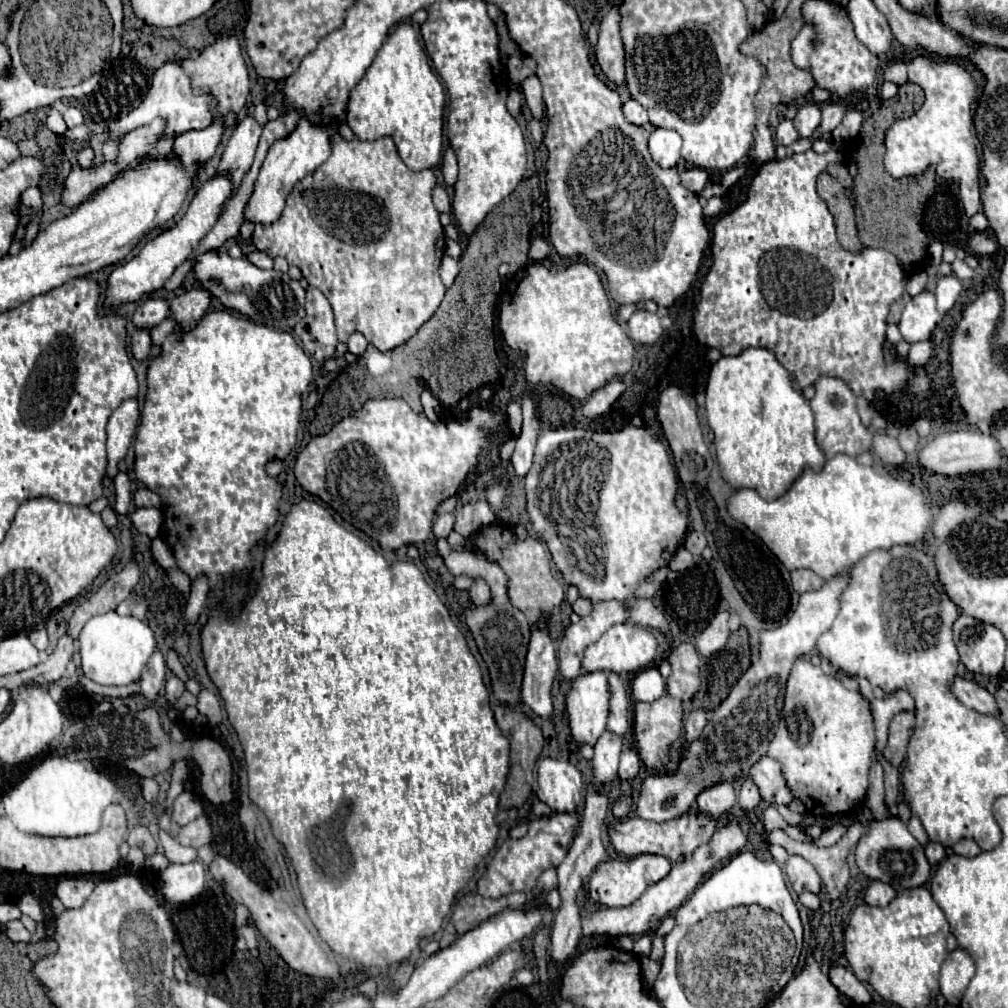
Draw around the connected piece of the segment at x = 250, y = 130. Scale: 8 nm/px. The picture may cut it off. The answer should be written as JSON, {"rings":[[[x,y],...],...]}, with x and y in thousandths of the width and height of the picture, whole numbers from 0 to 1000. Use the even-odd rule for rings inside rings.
{"rings":[[[244,113],[240,119],[236,119],[234,129],[220,153],[220,161],[216,171],[226,169],[230,175],[230,181],[236,185],[242,177],[242,173],[248,169],[252,151],[256,145],[256,137],[260,133],[260,123],[248,113]]]}

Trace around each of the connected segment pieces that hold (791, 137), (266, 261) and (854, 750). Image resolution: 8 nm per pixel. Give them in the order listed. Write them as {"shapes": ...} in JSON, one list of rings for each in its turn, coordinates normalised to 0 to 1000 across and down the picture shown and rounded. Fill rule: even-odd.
{"shapes":[[[[776,119],[772,123],[772,127],[770,127],[770,135],[768,137],[770,137],[770,143],[778,143],[778,145],[794,139],[794,135],[790,133],[790,127],[788,127],[786,119]]],[[[252,248],[252,250],[248,250],[244,256],[246,256],[252,264],[256,264],[256,266],[262,266],[262,268],[268,268],[268,266],[270,266],[270,256],[268,256],[266,252],[262,252],[262,250]]],[[[792,653],[780,679],[776,716],[760,746],[776,758],[788,792],[796,794],[808,810],[839,808],[861,784],[865,744],[867,716],[861,694],[853,687],[839,685],[802,653]],[[798,710],[804,716],[800,724]]]]}

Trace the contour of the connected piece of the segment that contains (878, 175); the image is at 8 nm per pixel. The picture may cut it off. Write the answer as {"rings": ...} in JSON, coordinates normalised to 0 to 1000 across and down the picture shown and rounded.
{"rings":[[[865,125],[857,127],[855,135],[851,133],[851,139],[845,143],[845,147],[851,155],[851,173],[847,175],[845,194],[847,194],[853,240],[857,244],[877,246],[885,250],[895,266],[905,264],[907,268],[913,268],[919,262],[919,248],[923,242],[923,234],[915,226],[915,210],[921,192],[925,192],[925,188],[929,187],[927,167],[921,167],[911,177],[897,177],[897,179],[889,179],[883,173],[879,173],[875,163],[877,133],[865,129]]]}

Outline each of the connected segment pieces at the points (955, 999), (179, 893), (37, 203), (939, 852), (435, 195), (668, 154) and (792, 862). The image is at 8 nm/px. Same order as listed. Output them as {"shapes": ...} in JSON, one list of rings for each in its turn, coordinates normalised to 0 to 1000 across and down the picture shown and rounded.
{"shapes":[[[[948,940],[940,946],[933,962],[933,984],[937,986],[940,996],[952,996],[966,964],[968,956],[956,940]]],[[[200,855],[169,857],[159,867],[159,885],[171,897],[183,897],[194,891],[202,883],[204,861]]],[[[28,187],[24,192],[22,192],[22,200],[24,204],[28,206],[34,206],[34,208],[40,208],[42,206],[42,192],[38,187]]],[[[921,835],[921,839],[919,839],[919,851],[921,851],[921,855],[925,859],[931,857],[937,849],[938,849],[938,843],[931,835]]],[[[433,183],[433,187],[429,188],[429,198],[431,198],[431,204],[435,210],[446,210],[446,194],[440,185]]],[[[651,127],[645,133],[645,153],[649,161],[657,167],[669,167],[675,159],[675,147],[677,147],[677,137],[669,129],[659,129]]],[[[786,847],[786,849],[782,851],[782,855],[780,855],[780,867],[782,867],[784,875],[786,875],[786,881],[788,881],[792,887],[794,887],[796,883],[804,883],[804,885],[808,885],[808,887],[813,885],[815,873],[813,873],[810,861],[808,861],[804,855],[800,855],[796,849]]]]}

